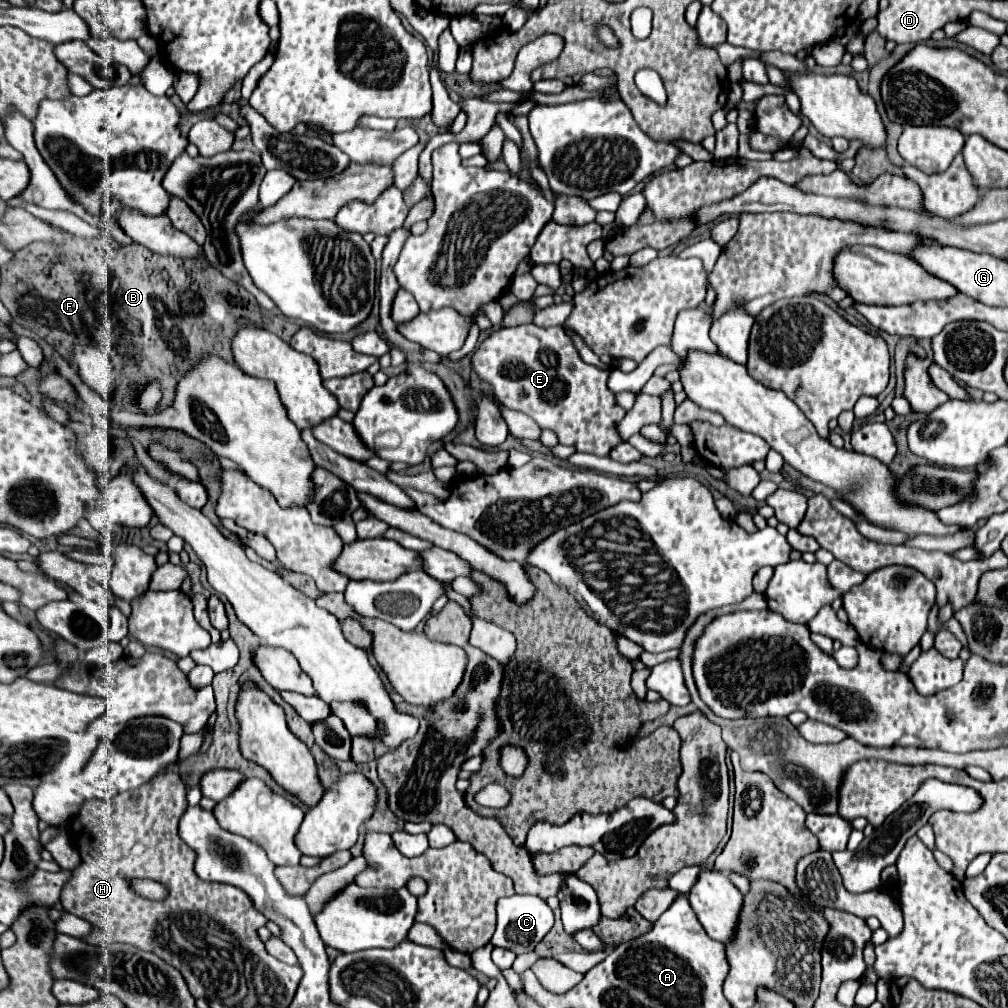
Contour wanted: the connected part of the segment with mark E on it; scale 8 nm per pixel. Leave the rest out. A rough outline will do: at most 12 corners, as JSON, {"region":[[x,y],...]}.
{"region":[[561,326],[491,332],[479,378],[559,444],[607,456],[625,410]]}

